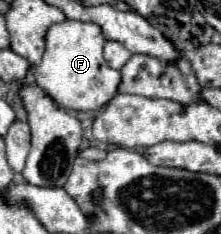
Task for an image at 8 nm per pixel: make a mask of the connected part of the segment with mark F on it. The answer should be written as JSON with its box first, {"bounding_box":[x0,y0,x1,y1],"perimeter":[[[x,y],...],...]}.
{"bounding_box":[36,21,120,111],"perimeter":[[[62,21],[54,23],[46,31],[46,51],[36,67],[36,83],[64,109],[72,111],[92,111],[106,105],[116,93],[120,83],[120,71],[108,67],[102,57],[102,47],[106,39],[98,31],[96,23],[82,21]]]}

